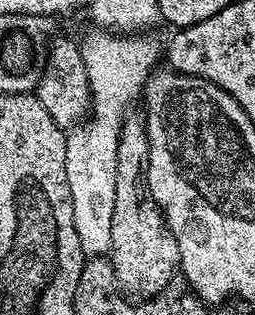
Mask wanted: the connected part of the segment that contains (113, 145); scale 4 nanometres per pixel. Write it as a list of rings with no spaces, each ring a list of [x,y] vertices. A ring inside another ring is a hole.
[[[92,33],[80,45],[80,54],[86,63],[86,75],[90,79],[90,95],[92,96],[92,108],[90,116],[79,127],[71,130],[67,134],[68,142],[66,143],[66,179],[70,183],[70,199],[74,207],[74,227],[78,231],[78,243],[82,247],[85,258],[91,259],[94,257],[105,256],[109,252],[110,245],[110,219],[114,216],[114,179],[116,178],[116,168],[118,167],[118,139],[122,131],[122,123],[126,116],[128,104],[132,100],[141,96],[142,90],[150,76],[150,72],[157,66],[156,62],[156,45],[148,37],[115,37],[112,33]]]

